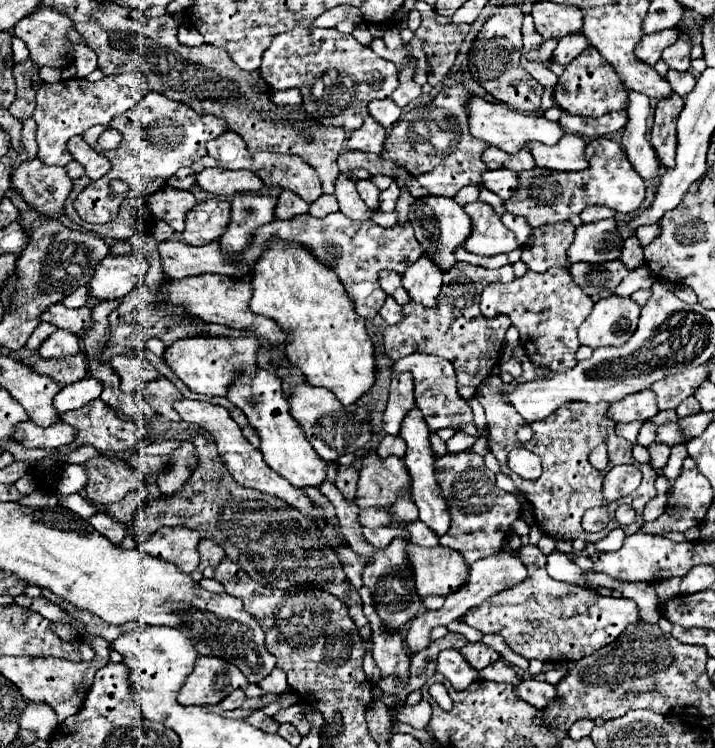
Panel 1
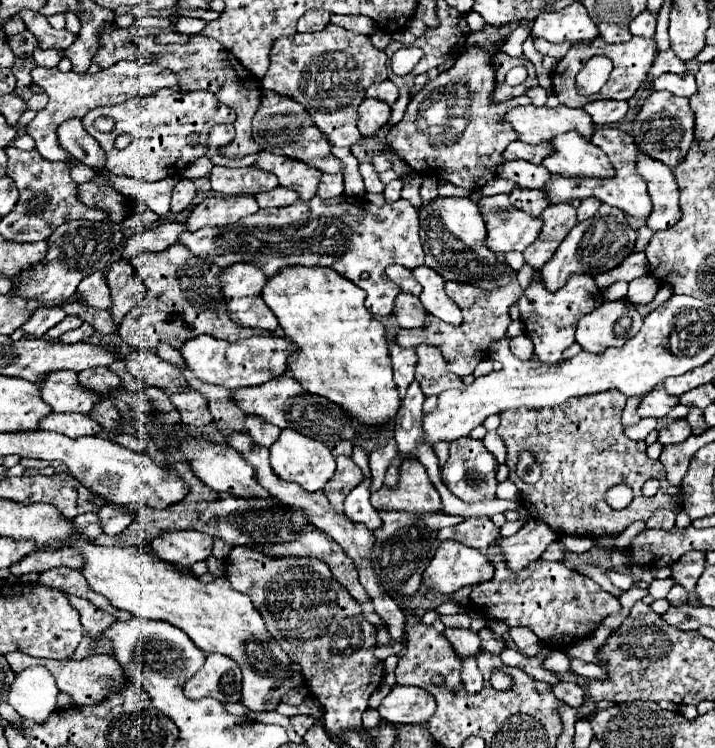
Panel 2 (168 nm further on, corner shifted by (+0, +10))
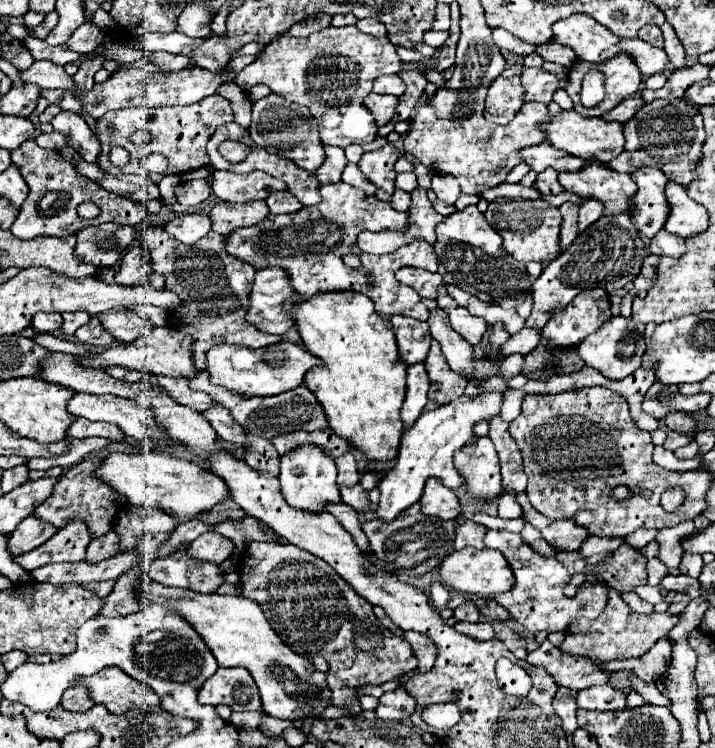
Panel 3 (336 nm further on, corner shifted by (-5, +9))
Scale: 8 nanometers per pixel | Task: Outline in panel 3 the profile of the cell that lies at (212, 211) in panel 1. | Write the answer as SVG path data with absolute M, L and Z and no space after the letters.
M248 201L248 203L216 203L210 211L212 231L220 235L230 235L240 227L250 227L260 223L270 215L266 201Z

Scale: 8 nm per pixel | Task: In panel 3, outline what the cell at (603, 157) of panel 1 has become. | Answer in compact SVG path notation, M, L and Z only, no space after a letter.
M640 167L632 173L632 179L638 185L638 193L634 195L638 215L634 215L634 223L638 231L652 239L664 227L670 215L670 205L664 195L668 179L662 171L654 171L650 167Z

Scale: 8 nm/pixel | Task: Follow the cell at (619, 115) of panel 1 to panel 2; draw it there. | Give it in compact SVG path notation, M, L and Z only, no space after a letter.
M595 100L585 104L583 110L591 116L591 120L597 126L605 126L623 120L623 116L629 110L629 104L625 100Z

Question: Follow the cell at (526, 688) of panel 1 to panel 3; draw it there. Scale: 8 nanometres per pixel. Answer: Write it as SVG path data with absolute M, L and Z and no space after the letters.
M598 685L598 687L588 687L586 691L578 691L578 707L598 709L598 711L630 709L626 703L626 695L610 685Z

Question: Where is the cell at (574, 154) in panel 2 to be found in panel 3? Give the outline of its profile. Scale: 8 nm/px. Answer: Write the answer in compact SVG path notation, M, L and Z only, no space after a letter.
M590 161L590 167L578 173L560 173L560 185L580 199L600 201L604 205L604 215L634 215L636 211L632 205L636 183L630 175L610 171L598 161Z

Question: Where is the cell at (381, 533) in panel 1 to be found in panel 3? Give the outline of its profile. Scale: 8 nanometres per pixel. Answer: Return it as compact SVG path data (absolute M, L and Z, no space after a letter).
M358 483L354 487L344 487L342 489L342 503L350 505L352 509L356 509L358 513L366 513L368 511L368 493L364 491L364 487Z

